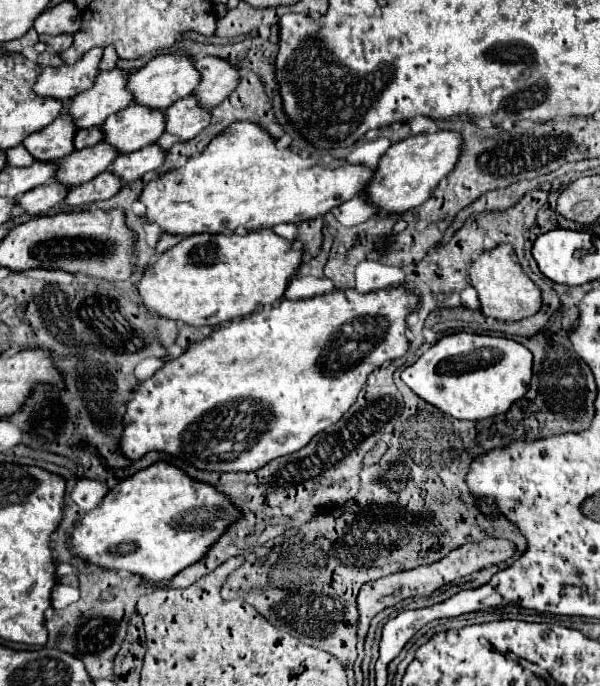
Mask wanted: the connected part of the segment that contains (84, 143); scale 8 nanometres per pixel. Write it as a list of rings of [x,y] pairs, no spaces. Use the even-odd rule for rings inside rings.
[[[94,126],[94,128],[82,128],[82,130],[78,130],[78,134],[74,138],[74,146],[78,150],[82,150],[82,148],[88,148],[88,146],[96,146],[102,140],[104,140],[104,132],[98,126]]]

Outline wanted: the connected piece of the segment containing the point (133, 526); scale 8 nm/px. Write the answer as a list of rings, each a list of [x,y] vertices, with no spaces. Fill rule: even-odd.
[[[160,460],[118,482],[106,494],[102,504],[82,518],[80,526],[70,538],[70,550],[86,558],[90,564],[110,570],[128,570],[140,574],[146,580],[162,582],[172,580],[182,570],[204,560],[206,552],[230,528],[230,522],[238,522],[240,516],[242,512],[230,502],[226,494],[210,484],[192,480],[184,470]]]

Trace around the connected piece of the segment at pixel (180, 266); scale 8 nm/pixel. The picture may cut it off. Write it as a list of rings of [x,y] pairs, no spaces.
[[[270,228],[252,230],[252,232],[246,232],[244,236],[238,236],[238,234],[194,234],[194,236],[184,238],[180,244],[176,244],[176,246],[170,248],[168,252],[164,252],[162,258],[160,258],[156,264],[152,264],[156,276],[152,276],[152,278],[142,278],[142,280],[138,282],[138,292],[140,292],[140,296],[142,296],[144,306],[146,306],[148,310],[154,310],[154,312],[160,314],[160,316],[166,316],[166,318],[172,318],[172,320],[178,320],[178,322],[186,322],[186,324],[190,324],[190,326],[212,326],[212,328],[218,328],[218,326],[224,324],[224,322],[242,319],[264,306],[272,306],[272,304],[276,304],[278,300],[282,300],[282,298],[284,298],[284,292],[286,292],[286,288],[288,288],[290,278],[296,274],[296,270],[298,270],[300,264],[302,264],[302,256],[304,256],[304,250],[292,248],[290,240],[286,240],[286,238],[278,236],[278,234],[274,234]]]

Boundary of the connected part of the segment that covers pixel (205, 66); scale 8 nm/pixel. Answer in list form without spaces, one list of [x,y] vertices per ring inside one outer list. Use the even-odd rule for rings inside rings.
[[[204,56],[196,60],[196,66],[202,74],[202,82],[198,84],[198,90],[194,90],[194,94],[206,108],[218,106],[222,98],[228,98],[240,84],[240,68],[224,58]]]

